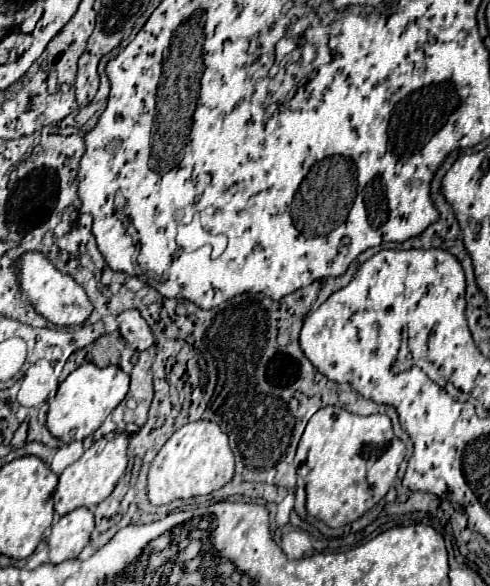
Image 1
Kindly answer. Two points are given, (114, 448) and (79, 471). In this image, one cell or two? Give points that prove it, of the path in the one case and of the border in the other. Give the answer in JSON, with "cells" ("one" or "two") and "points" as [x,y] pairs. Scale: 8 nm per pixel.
{"cells":"one","points":[[102,471]]}

